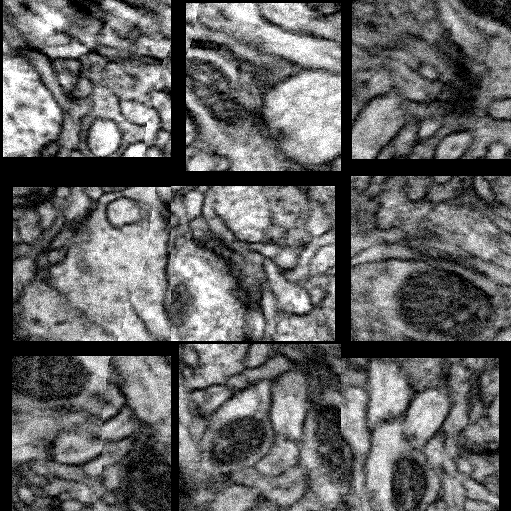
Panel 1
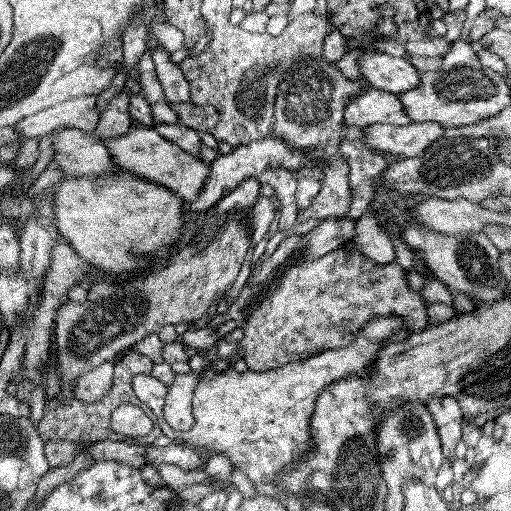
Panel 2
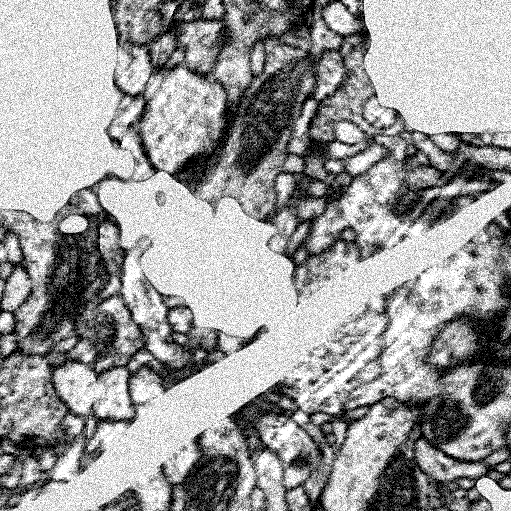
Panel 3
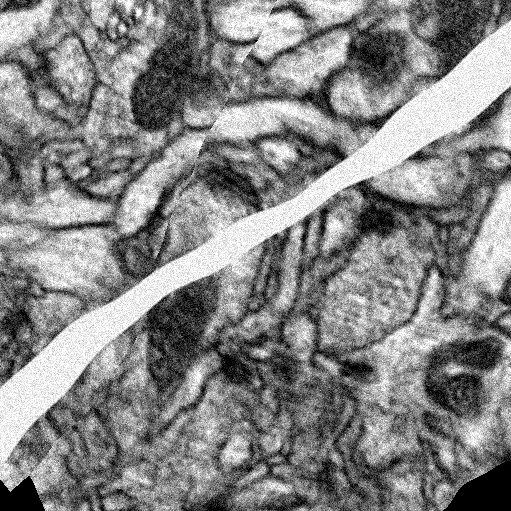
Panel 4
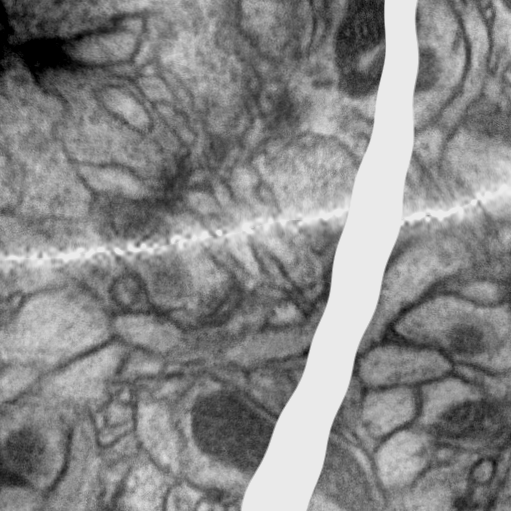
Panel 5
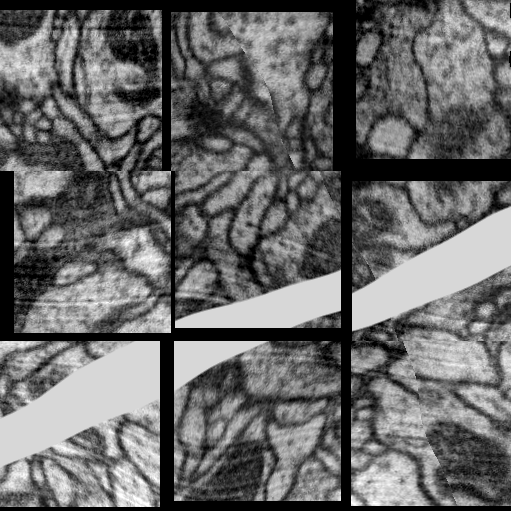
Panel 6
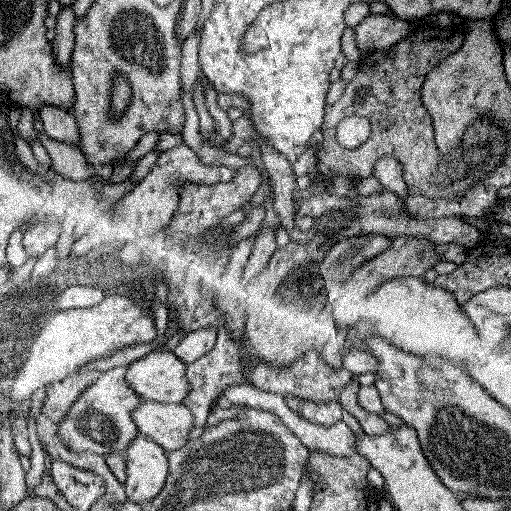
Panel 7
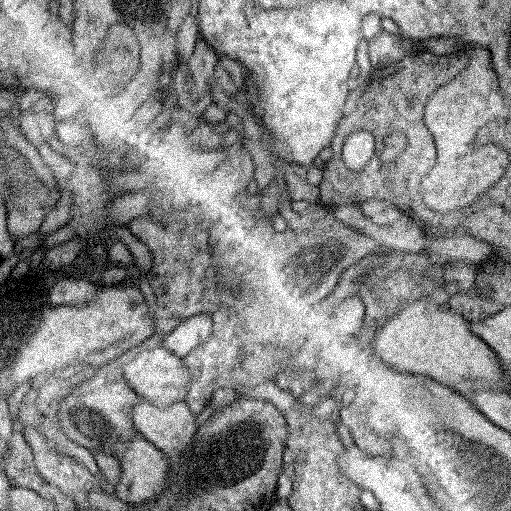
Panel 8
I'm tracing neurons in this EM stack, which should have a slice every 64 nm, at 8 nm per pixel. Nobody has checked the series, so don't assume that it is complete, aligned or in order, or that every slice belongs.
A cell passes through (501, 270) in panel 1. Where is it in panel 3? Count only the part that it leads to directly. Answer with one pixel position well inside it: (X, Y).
(17, 284)

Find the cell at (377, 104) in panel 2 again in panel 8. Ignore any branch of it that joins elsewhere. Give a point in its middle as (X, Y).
(170, 429)

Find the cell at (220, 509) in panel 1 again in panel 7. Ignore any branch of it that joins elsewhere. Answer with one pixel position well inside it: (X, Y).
(40, 236)

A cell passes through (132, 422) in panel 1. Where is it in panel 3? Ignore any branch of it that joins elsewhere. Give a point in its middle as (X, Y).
(429, 460)

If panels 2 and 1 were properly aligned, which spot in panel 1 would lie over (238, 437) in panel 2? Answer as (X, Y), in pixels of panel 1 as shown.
(93, 262)

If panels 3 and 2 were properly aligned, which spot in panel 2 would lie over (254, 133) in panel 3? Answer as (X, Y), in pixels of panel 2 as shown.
(133, 296)

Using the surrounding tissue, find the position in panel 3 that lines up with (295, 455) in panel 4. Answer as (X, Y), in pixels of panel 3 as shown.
(420, 156)

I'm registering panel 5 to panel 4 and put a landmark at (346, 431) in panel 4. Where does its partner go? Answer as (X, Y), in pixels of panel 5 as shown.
(237, 50)

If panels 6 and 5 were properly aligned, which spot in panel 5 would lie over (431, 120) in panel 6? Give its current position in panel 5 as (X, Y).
(66, 168)

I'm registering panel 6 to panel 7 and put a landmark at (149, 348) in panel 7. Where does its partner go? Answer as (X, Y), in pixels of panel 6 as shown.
(147, 308)

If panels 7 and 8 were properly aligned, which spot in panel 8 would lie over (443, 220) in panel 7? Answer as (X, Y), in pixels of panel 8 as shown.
(452, 233)

